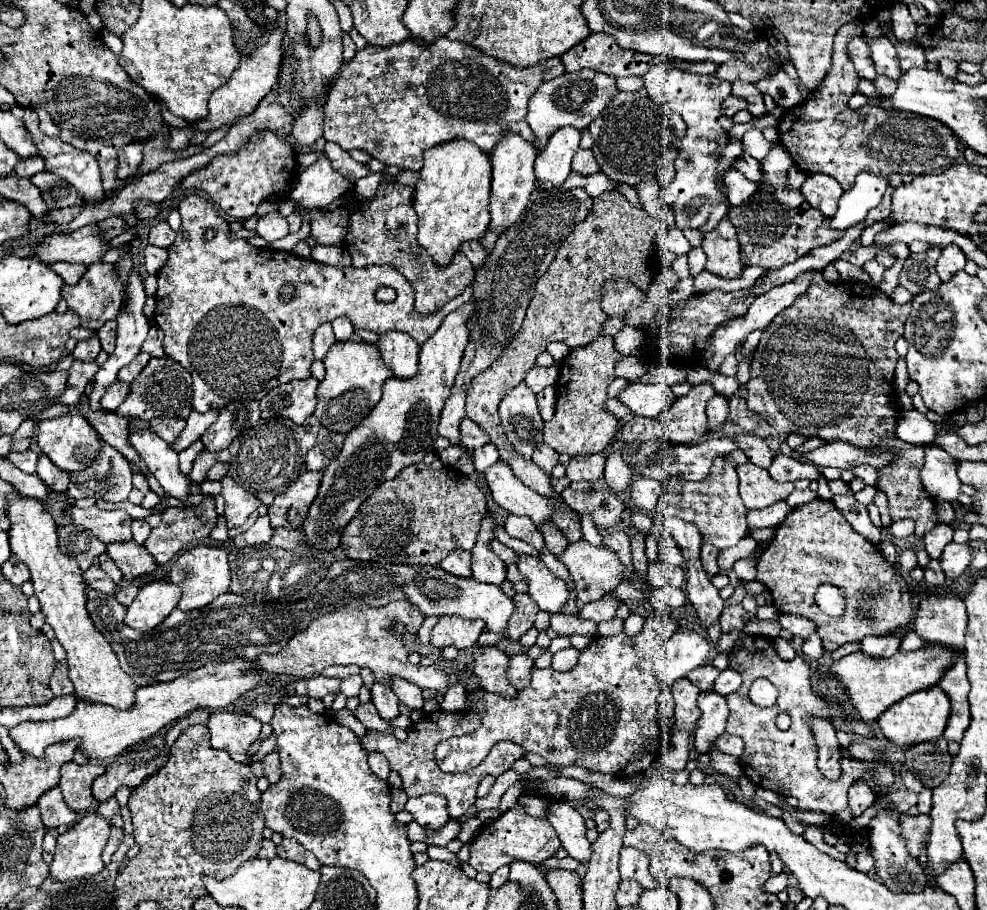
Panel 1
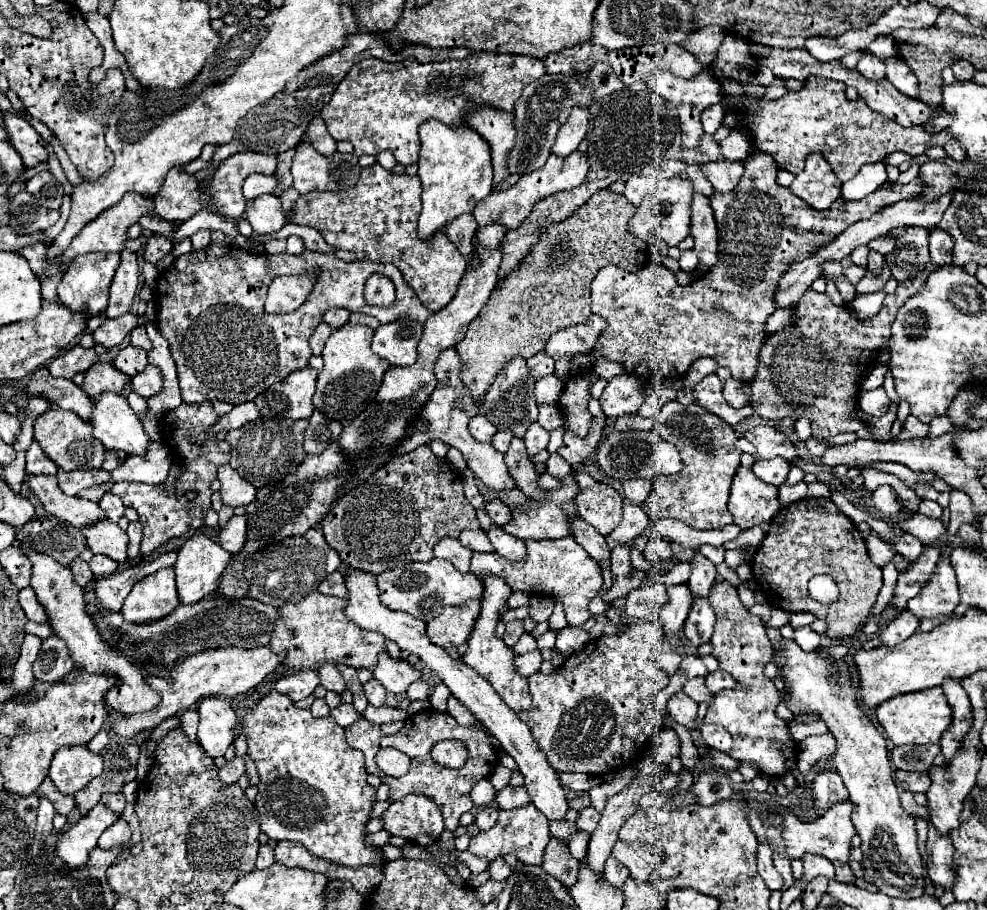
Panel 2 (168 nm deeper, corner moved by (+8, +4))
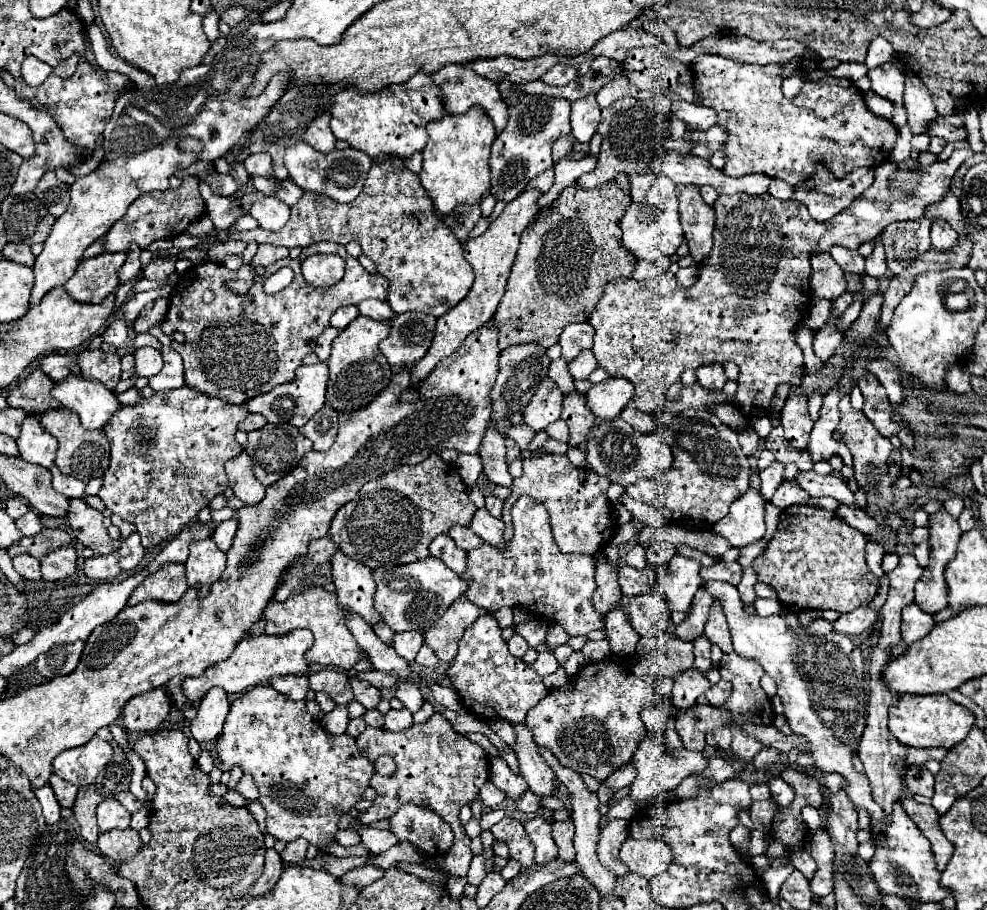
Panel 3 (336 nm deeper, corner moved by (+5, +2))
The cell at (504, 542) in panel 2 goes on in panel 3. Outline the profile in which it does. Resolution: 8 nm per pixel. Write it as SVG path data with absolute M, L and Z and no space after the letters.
M479 508L469 524L477 534L479 538L483 538L487 544L491 546L507 546L507 542L503 540L503 520L501 518L495 518L487 512L487 508Z

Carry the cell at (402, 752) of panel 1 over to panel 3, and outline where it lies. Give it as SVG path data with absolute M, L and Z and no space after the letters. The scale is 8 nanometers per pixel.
M435 712L427 722L411 724L401 732L389 732L385 728L367 726L365 732L357 738L357 748L371 762L385 754L391 756L397 764L397 772L393 776L375 774L371 778L369 786L377 792L377 796L371 808L359 814L361 824L369 826L377 820L389 820L403 804L417 804L421 808L429 808L437 812L455 834L455 846L439 862L439 868L445 870L449 876L465 876L473 854L469 848L471 838L459 822L459 810L465 804L473 804L477 792L489 778L485 750L479 744L457 734L441 712Z

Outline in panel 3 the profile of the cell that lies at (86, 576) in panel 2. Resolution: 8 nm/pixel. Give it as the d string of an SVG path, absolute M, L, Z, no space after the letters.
M63 546L51 550L47 556L41 558L41 570L45 580L65 580L75 572L75 548Z

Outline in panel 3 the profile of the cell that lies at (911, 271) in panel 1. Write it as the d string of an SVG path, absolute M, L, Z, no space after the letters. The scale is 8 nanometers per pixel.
M907 220L907 222L895 222L881 234L883 246L887 252L887 266L893 274L899 274L911 264L919 254L927 252L931 248L929 238L931 220Z

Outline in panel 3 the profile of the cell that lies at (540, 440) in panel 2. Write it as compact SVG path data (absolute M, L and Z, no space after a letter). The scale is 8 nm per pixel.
M511 424L511 428L507 428L507 432L505 432L503 436L505 436L505 438L515 440L515 442L519 444L519 448L521 448L521 450L525 450L525 448L529 446L529 442L533 440L535 432L533 432L531 428L527 428L525 424Z

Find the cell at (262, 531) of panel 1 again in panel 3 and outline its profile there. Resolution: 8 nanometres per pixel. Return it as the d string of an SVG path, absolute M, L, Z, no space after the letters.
M231 518L231 520L221 522L221 524L215 528L215 532L213 532L211 538L213 538L213 542L215 542L223 552L227 552L227 550L231 548L231 542L233 542L235 532L237 532L237 518Z

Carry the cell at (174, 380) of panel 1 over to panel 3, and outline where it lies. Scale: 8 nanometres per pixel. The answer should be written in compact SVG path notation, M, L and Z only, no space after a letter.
M161 334L159 342L163 344L161 352L163 352L163 370L149 378L149 386L155 390L155 392L167 392L167 390L173 390L173 388L181 388L185 386L185 380L183 380L183 360L181 356L171 348L169 340L165 334Z

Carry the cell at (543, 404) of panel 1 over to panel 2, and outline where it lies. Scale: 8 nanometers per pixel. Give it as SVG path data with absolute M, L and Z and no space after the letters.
M538 404L538 422L544 430L554 430L562 426L562 414L558 410L558 406L552 404Z

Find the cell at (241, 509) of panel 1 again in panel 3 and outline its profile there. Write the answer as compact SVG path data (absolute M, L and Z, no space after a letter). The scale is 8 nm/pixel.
M241 452L237 458L231 458L225 464L229 486L233 488L235 496L245 504L259 504L265 496L265 486L253 474L253 462L247 452Z

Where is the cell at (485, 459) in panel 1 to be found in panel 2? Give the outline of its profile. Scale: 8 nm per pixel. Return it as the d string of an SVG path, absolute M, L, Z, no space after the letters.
M496 432L490 444L492 444L498 452L506 452L508 446L510 446L510 440L512 440L512 434L510 434L510 432Z

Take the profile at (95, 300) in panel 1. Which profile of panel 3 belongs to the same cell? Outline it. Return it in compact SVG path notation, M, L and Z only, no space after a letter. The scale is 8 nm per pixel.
M103 252L79 264L75 276L65 282L65 290L77 302L103 302L119 284L117 270L123 266L125 254Z

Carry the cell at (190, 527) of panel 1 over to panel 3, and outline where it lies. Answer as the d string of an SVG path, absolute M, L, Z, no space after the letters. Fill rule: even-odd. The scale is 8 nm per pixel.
M187 386L167 392L155 392L151 398L141 396L135 406L119 408L119 412L111 416L111 424L105 424L103 428L109 438L110 462L97 496L103 500L107 510L115 512L123 522L135 526L135 532L141 536L143 548L153 548L171 540L181 530L193 526L197 522L199 510L207 508L209 502L217 494L223 494L223 490L229 486L225 462L239 456L243 450L235 440L235 430L237 424L247 416L249 410L243 408L243 404L227 404ZM185 430L195 430L187 442Z

